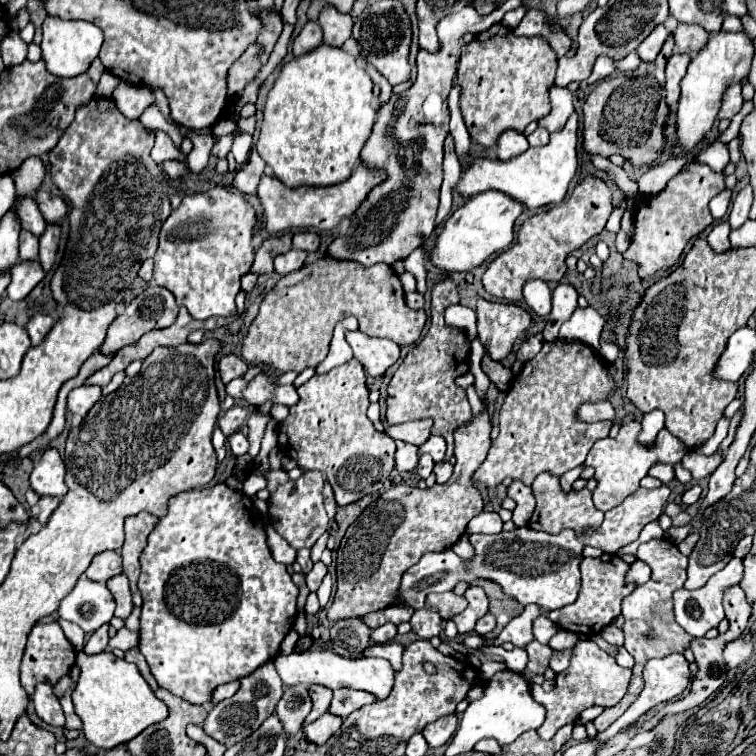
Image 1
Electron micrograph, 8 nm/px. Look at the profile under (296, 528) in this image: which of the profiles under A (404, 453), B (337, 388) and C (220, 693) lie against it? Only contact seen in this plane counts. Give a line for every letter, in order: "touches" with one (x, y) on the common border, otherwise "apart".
A: apart
B: touches (319, 471)
C: apart

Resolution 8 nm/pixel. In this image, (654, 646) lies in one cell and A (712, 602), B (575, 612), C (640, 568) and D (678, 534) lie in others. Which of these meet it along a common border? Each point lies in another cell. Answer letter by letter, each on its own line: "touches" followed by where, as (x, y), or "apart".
A: touches (674, 615)
B: touches (623, 598)
C: touches (650, 571)
D: touches (670, 541)

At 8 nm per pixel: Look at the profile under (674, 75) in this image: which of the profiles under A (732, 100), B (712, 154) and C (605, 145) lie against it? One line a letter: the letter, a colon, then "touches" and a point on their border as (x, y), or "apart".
A: apart
B: apart
C: touches (664, 81)

